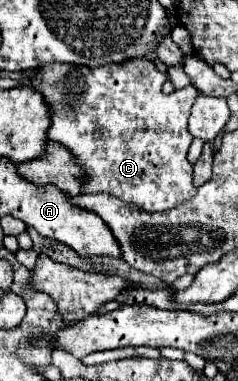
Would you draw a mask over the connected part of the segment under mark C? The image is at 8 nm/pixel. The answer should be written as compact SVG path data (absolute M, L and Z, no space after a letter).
M148 58L104 64L96 68L52 62L44 64L36 76L24 78L26 86L32 86L44 94L46 104L52 110L52 126L48 130L48 138L66 146L78 158L78 164L88 172L84 194L108 192L146 212L170 210L196 194L196 188L192 186L194 170L186 160L186 154L194 140L188 132L188 116L198 90L194 86L188 86L172 92L170 96L164 96L164 82L166 74L160 72Z

